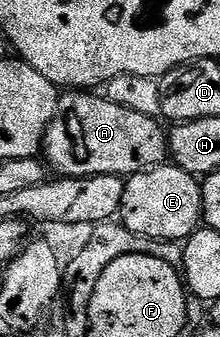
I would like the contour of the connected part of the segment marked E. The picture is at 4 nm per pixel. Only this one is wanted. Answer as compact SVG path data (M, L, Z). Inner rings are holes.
M176 165L151 167L124 180L120 222L137 235L176 243L184 241L198 230L202 222L201 183L198 176Z

